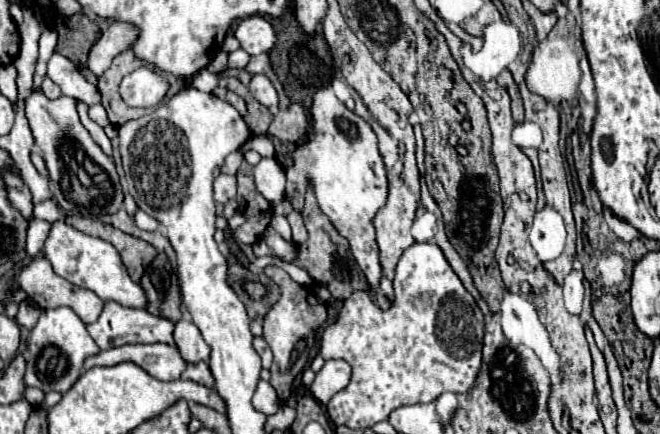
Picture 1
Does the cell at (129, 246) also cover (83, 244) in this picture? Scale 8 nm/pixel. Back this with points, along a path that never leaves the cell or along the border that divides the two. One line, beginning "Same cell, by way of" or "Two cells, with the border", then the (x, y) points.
Two cells, with the border (63, 219), (70, 226), (76, 228), (76, 230), (113, 244), (120, 253), (130, 278), (134, 282), (140, 283)

